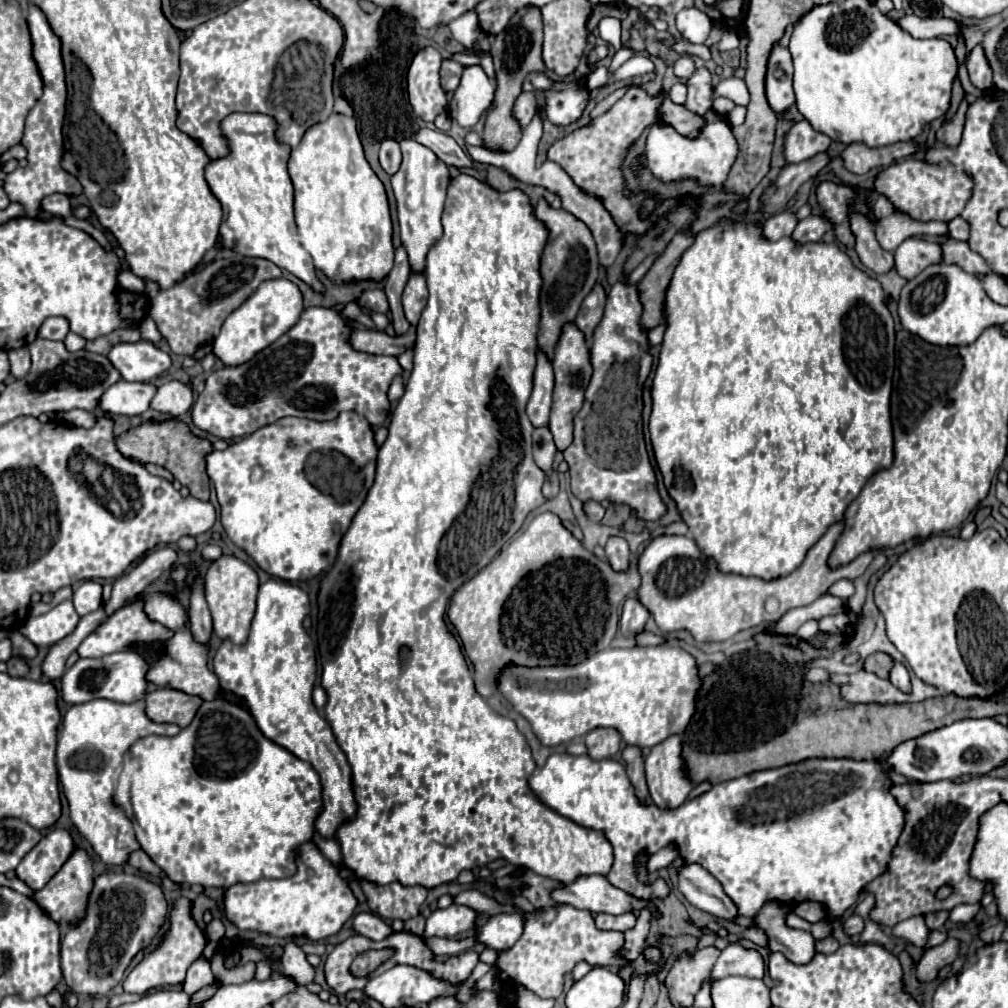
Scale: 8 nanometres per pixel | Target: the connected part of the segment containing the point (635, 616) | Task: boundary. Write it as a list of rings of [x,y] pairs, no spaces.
[[[627,598],[625,604],[623,604],[623,614],[621,614],[621,632],[623,632],[623,636],[633,638],[637,632],[641,632],[647,618],[649,618],[647,608],[637,598]]]

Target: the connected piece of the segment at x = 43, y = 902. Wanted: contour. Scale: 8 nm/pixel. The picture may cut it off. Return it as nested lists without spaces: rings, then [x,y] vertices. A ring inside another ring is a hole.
[[[75,848],[69,860],[61,866],[61,870],[47,882],[45,888],[35,892],[37,904],[55,920],[55,922],[71,922],[83,916],[83,904],[87,904],[87,896],[93,888],[93,866],[91,858],[83,848]]]

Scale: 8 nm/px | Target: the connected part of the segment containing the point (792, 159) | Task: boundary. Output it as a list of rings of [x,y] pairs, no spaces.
[[[801,120],[799,124],[793,124],[785,136],[785,158],[789,164],[809,160],[815,154],[825,152],[829,144],[831,144],[829,136],[815,132],[811,124],[807,124],[807,120]]]

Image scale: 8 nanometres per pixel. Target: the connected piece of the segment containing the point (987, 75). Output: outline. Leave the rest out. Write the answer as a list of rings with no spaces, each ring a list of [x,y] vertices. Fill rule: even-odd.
[[[977,44],[969,56],[967,56],[967,70],[969,70],[969,78],[971,84],[977,86],[979,90],[987,90],[993,86],[993,70],[989,66],[989,60],[985,56],[983,44]]]

